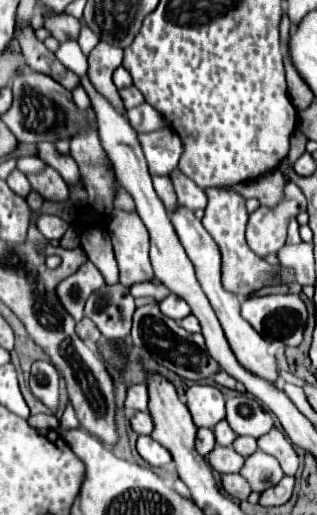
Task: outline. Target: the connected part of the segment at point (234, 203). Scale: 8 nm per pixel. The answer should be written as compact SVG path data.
M208 187L204 189L208 195L208 205L202 223L208 227L212 233L214 241L218 241L220 253L222 253L222 275L224 275L224 287L236 295L250 295L262 287L270 287L274 281L280 279L278 271L282 265L270 265L262 257L258 257L248 245L246 245L246 221L248 221L248 211L246 211L246 199L232 191L230 187Z

